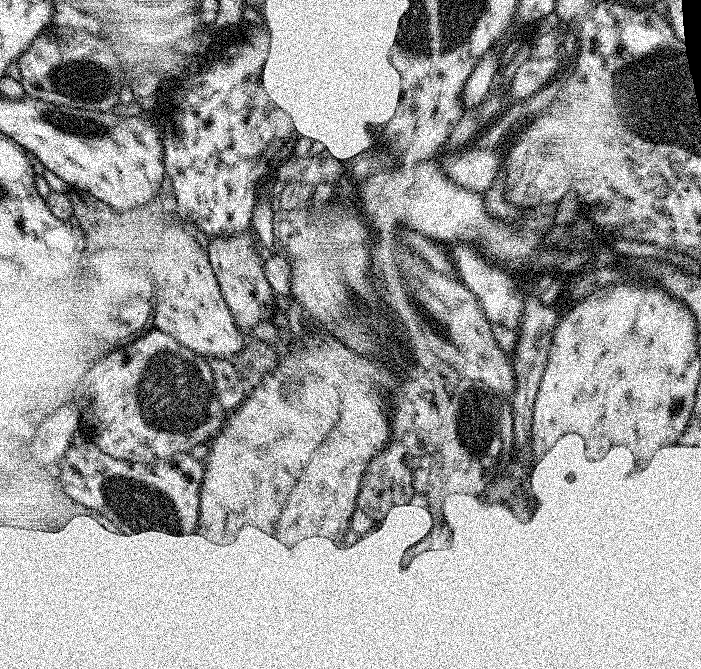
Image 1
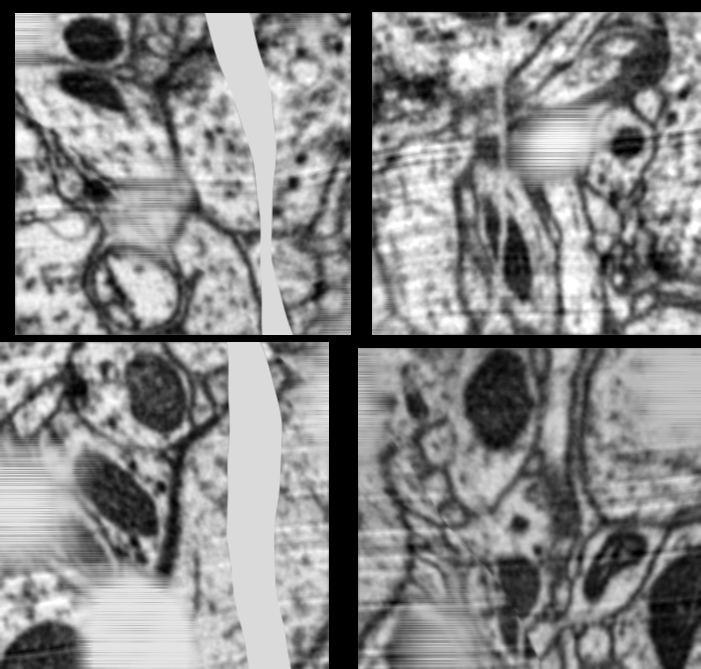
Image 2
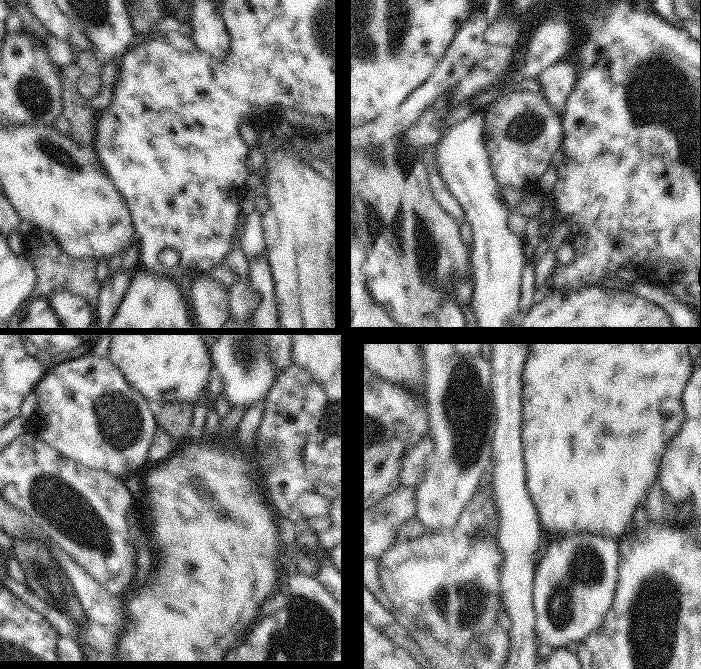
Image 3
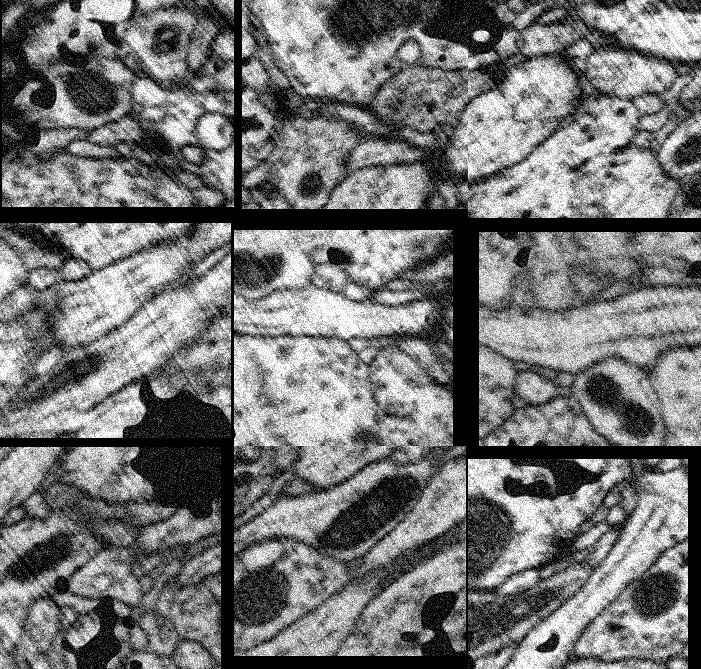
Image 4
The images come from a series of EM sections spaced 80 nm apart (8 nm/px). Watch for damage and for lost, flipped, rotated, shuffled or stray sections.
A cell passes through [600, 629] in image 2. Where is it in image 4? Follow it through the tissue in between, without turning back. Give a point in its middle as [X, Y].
[533, 389]

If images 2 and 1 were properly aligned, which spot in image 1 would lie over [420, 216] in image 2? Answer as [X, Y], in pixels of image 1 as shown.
[307, 260]

